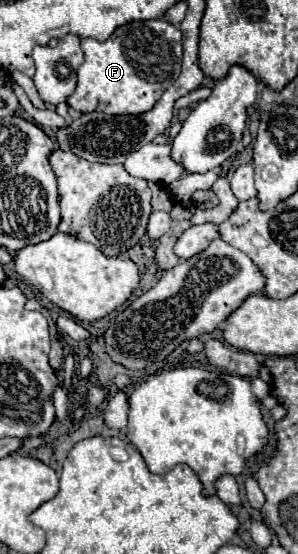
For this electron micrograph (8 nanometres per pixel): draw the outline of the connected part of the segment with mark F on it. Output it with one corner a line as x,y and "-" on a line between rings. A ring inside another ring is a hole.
156,18
144,22
130,22
116,28
114,38
98,42
82,38
84,62
78,68
78,84
68,98
68,106
80,112
104,114
142,114
148,112
168,86
180,76
182,64
182,34
178,26

